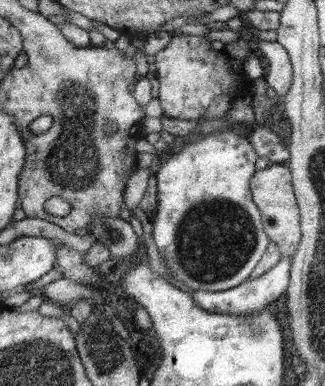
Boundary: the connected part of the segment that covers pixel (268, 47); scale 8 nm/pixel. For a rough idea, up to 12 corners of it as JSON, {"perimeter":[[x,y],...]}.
{"perimeter":[[255,38],[254,50],[268,60],[267,86],[275,101],[291,88],[293,66],[278,41]]}

